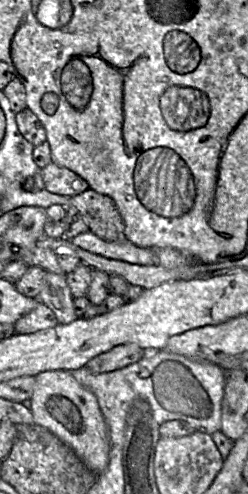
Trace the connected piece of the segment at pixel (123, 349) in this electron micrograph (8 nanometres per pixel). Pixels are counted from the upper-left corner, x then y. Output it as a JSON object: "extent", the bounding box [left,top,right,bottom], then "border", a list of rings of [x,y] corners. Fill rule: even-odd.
{"extent":[84,344,145,374],"border":[[[120,344],[95,356],[84,367],[95,374],[107,373],[136,363],[144,355],[145,350],[136,344]]]}

